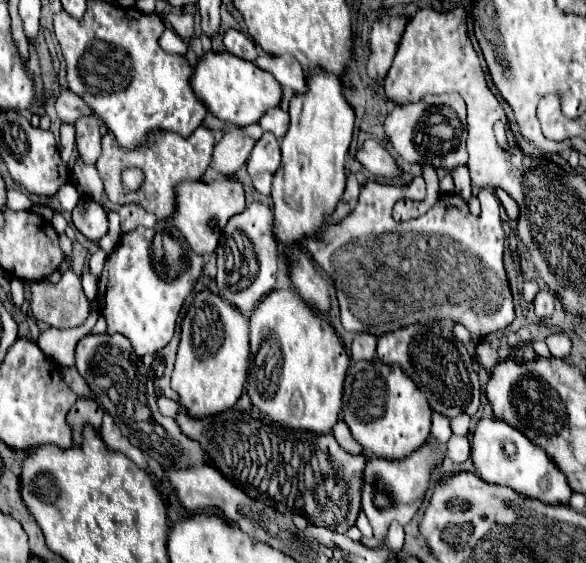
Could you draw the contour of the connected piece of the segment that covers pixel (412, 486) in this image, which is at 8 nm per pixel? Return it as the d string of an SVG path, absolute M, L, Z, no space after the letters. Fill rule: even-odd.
M426 442L414 454L418 456L408 456L404 460L386 460L386 458L366 460L366 470L364 470L364 480L362 480L362 512L368 516L378 544L384 544L384 538L392 522L400 522L402 526L406 526L412 520L428 488L430 470L436 464L430 454L440 454L440 452L434 450Z

